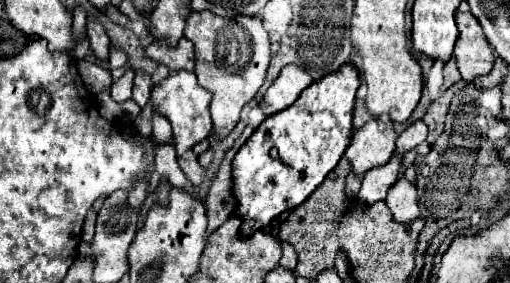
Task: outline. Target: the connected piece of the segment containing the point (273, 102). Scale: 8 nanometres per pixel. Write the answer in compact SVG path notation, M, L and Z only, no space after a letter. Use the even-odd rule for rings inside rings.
M294 64L284 66L260 102L262 112L266 116L272 116L292 106L298 100L300 92L310 84L312 84L312 78L302 68L296 68Z

